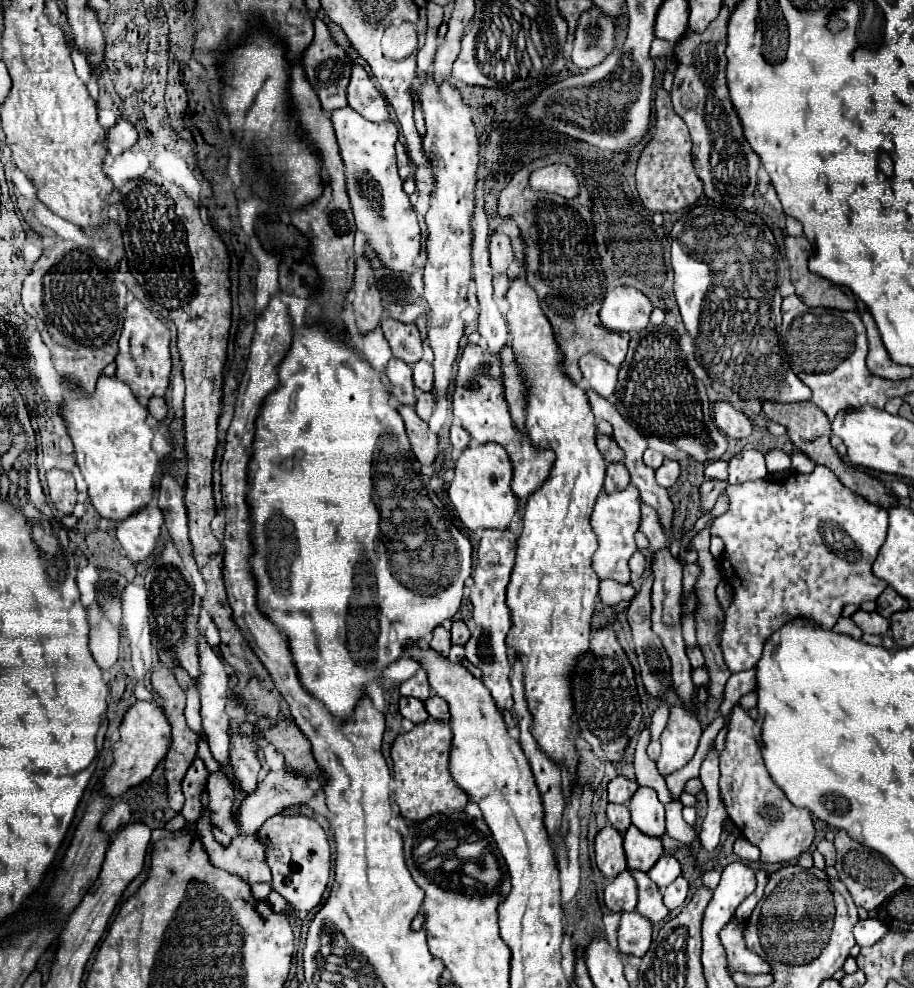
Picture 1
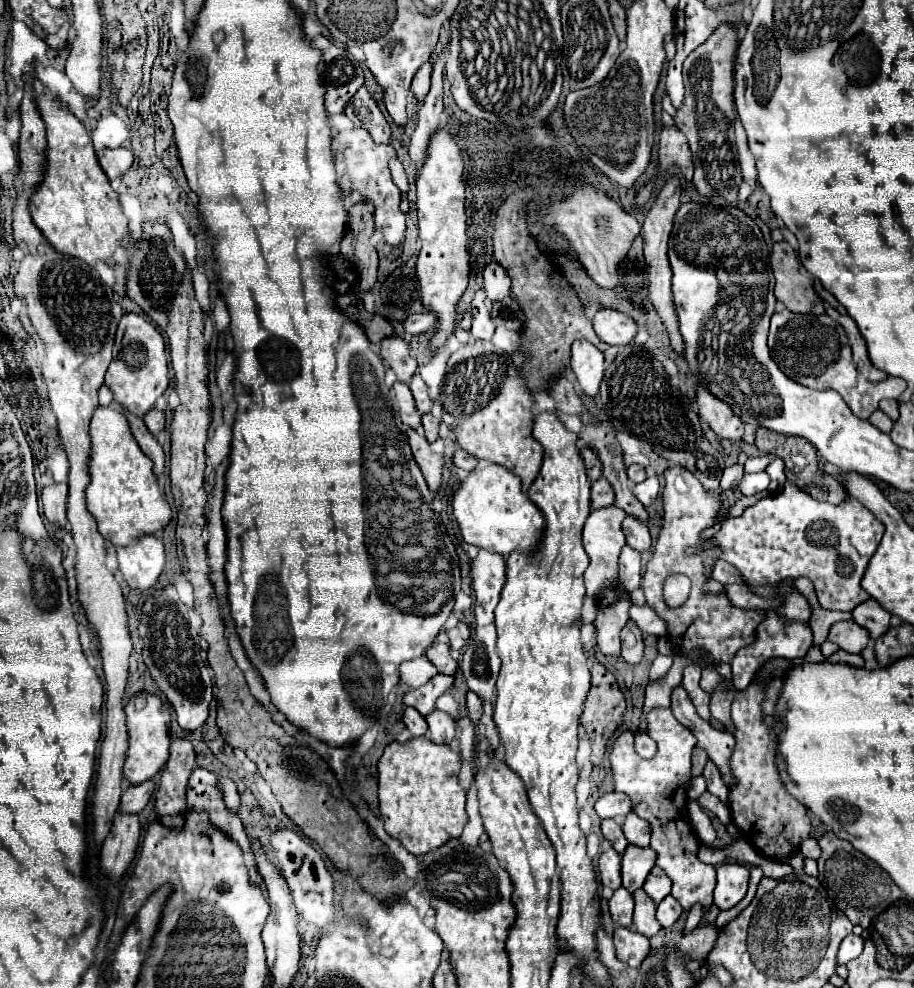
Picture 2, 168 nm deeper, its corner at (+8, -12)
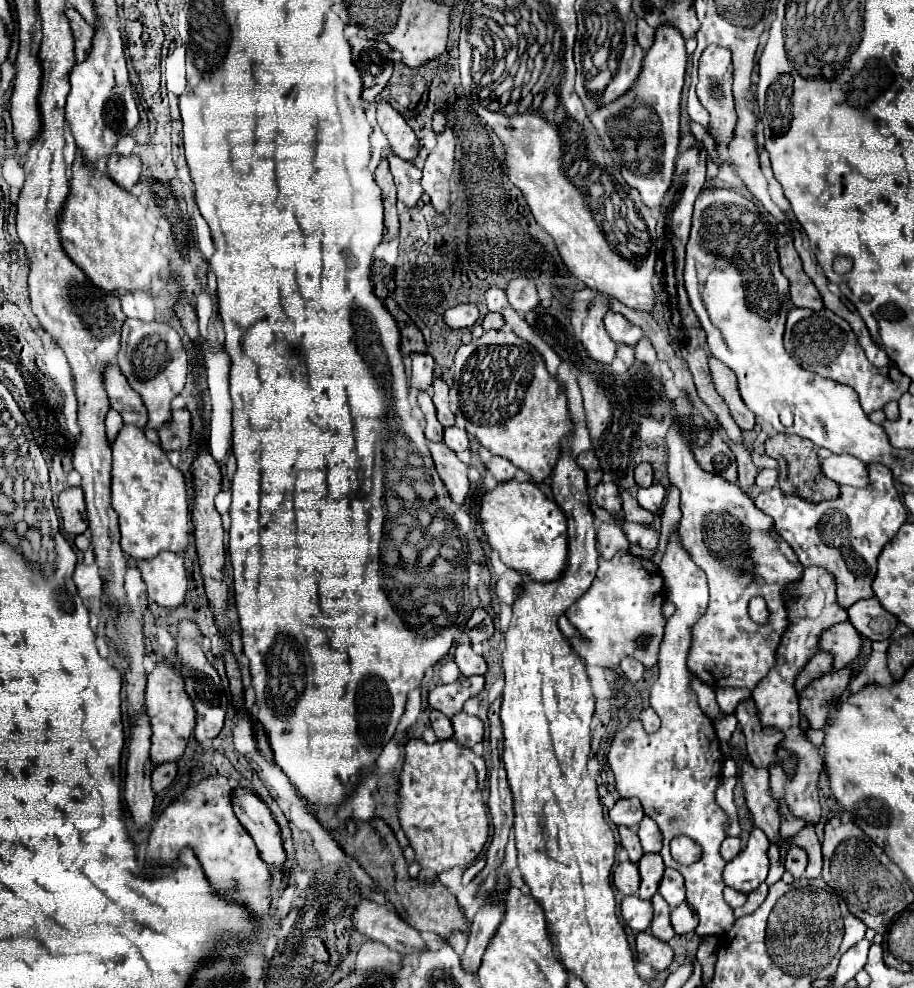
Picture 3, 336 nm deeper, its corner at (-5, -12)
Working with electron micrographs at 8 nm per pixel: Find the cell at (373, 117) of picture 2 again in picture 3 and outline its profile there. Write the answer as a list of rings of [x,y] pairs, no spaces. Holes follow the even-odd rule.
[[[379,102],[375,120],[377,120],[377,126],[383,130],[383,134],[387,136],[387,140],[397,156],[401,156],[403,160],[413,160],[417,156],[419,142],[417,142],[413,130],[407,126],[407,122],[401,118],[401,114],[391,108],[391,104]]]

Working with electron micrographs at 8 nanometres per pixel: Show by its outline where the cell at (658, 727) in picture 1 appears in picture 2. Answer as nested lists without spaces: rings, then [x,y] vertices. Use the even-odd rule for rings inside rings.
[[[658,654],[656,660],[652,662],[652,668],[650,668],[650,680],[658,680],[658,678],[662,678],[662,676],[670,670],[670,666],[672,666],[672,658]]]

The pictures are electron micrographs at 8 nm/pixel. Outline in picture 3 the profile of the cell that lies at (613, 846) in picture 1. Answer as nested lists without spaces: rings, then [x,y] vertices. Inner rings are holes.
[[[621,862],[619,866],[615,866],[613,870],[613,884],[623,892],[623,894],[635,894],[639,888],[639,872],[637,872],[637,864]]]

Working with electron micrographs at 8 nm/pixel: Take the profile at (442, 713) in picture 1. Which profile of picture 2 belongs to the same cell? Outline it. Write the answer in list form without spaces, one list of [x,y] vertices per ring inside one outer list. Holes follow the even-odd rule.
[[[434,710],[432,714],[426,716],[426,722],[428,722],[426,736],[432,742],[436,742],[436,744],[450,744],[456,738],[458,728],[456,728],[456,720],[450,714]]]

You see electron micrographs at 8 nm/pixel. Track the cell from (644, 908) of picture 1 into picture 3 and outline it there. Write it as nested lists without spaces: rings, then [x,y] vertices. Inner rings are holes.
[[[655,894],[653,898],[651,898],[651,902],[653,902],[653,922],[651,922],[651,932],[653,932],[653,936],[657,936],[659,940],[663,940],[663,942],[669,942],[673,936],[675,936],[675,930],[673,930],[673,926],[671,926],[671,922],[669,922],[669,906],[667,906],[667,902],[663,900],[663,896],[661,894]]]

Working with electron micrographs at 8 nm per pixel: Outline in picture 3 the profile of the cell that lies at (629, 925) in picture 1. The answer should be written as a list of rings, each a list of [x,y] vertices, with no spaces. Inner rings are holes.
[[[639,932],[635,938],[637,960],[653,966],[655,970],[665,970],[673,960],[673,950],[667,942],[661,942],[651,932]]]

